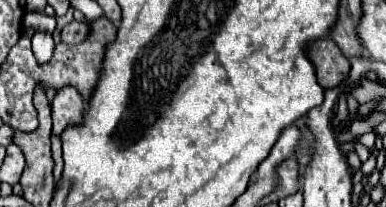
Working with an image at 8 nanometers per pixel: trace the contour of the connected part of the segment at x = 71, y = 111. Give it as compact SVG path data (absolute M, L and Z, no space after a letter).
M66 86L58 90L58 94L52 100L52 156L54 156L54 180L56 184L60 182L62 176L62 144L60 144L60 134L70 128L70 126L80 126L84 118L84 100L78 94L78 90Z

